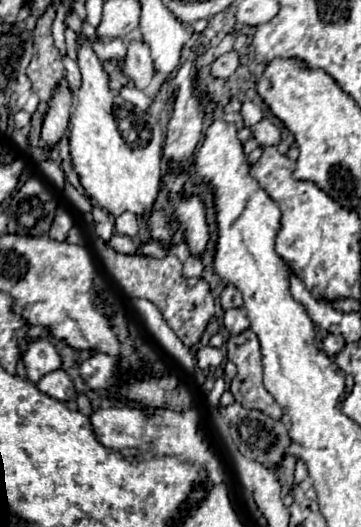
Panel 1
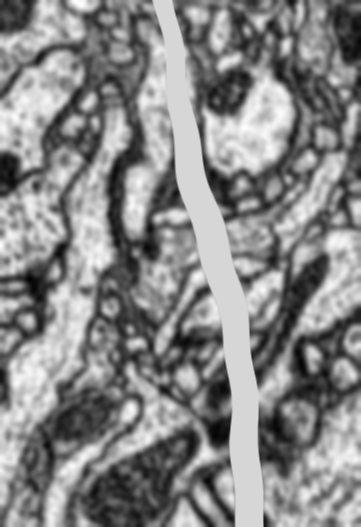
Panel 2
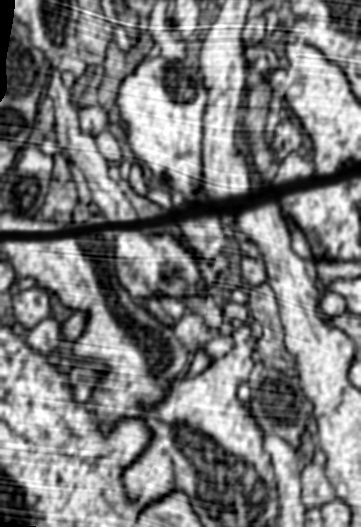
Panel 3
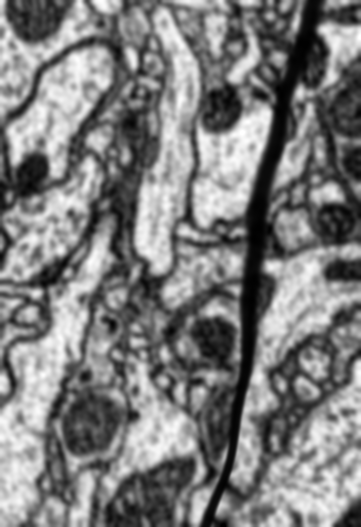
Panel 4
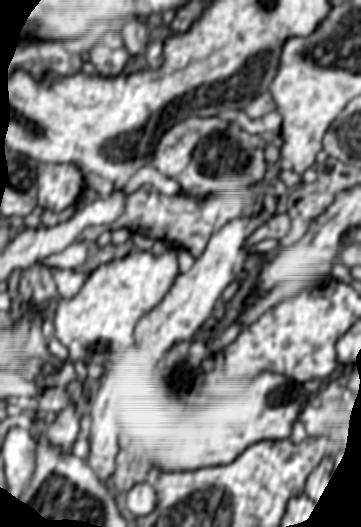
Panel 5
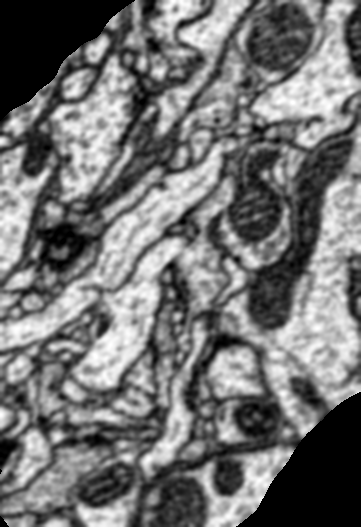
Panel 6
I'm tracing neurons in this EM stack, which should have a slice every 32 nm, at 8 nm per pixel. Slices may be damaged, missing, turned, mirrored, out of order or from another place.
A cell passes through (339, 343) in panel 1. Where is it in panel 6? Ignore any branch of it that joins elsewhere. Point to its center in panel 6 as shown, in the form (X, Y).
(160, 65)

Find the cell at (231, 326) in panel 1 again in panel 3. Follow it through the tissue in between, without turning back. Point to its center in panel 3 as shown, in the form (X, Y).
(253, 271)

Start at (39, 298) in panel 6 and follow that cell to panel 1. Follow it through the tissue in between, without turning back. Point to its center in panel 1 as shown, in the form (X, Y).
(227, 63)

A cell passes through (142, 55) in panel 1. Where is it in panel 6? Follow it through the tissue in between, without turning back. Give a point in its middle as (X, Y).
(20, 369)

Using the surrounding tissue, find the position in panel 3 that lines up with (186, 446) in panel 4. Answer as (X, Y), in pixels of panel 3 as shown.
(186, 413)

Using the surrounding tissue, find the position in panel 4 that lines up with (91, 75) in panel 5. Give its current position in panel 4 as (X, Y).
(317, 338)

